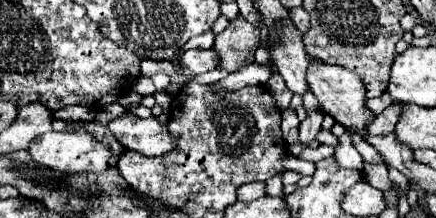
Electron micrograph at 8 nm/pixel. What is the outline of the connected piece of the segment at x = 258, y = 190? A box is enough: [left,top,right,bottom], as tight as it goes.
[237,183,265,201]

